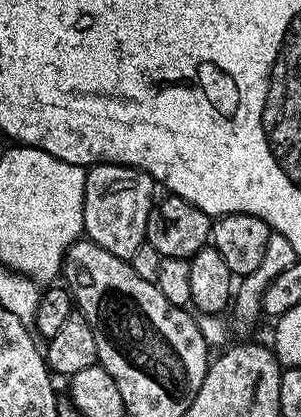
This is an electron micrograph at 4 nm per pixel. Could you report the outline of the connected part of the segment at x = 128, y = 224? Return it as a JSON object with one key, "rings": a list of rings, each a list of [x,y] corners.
{"rings":[[[98,163],[85,173],[85,200],[83,217],[85,218],[84,234],[93,240],[95,245],[115,253],[115,257],[132,260],[135,249],[143,245],[149,210],[155,206],[152,199],[155,180],[145,171],[134,167],[124,167],[118,163]]]}

